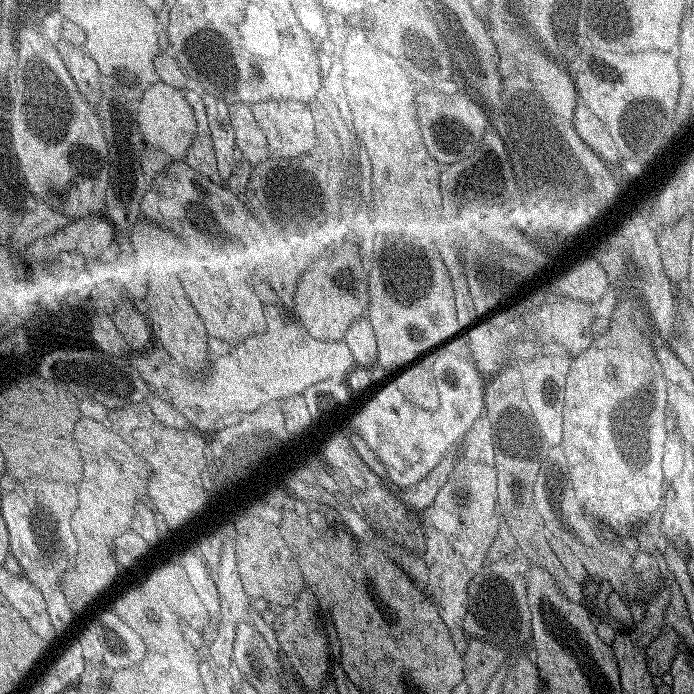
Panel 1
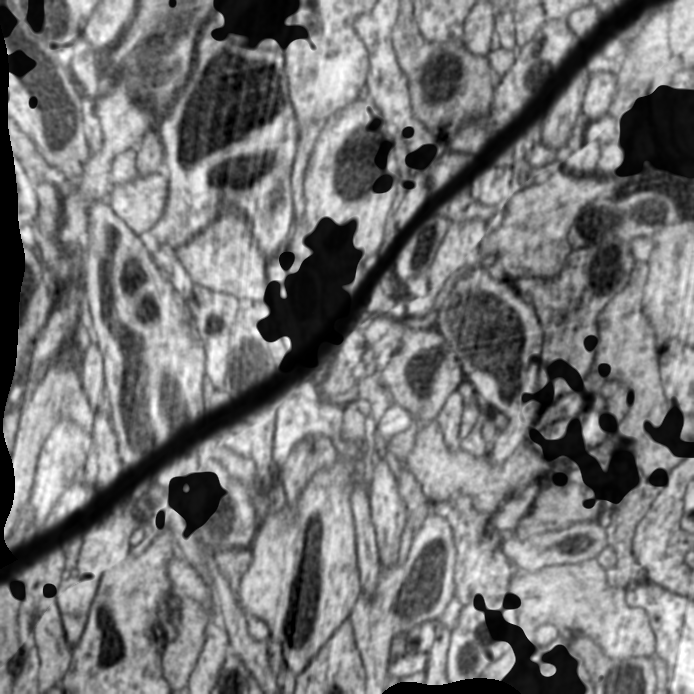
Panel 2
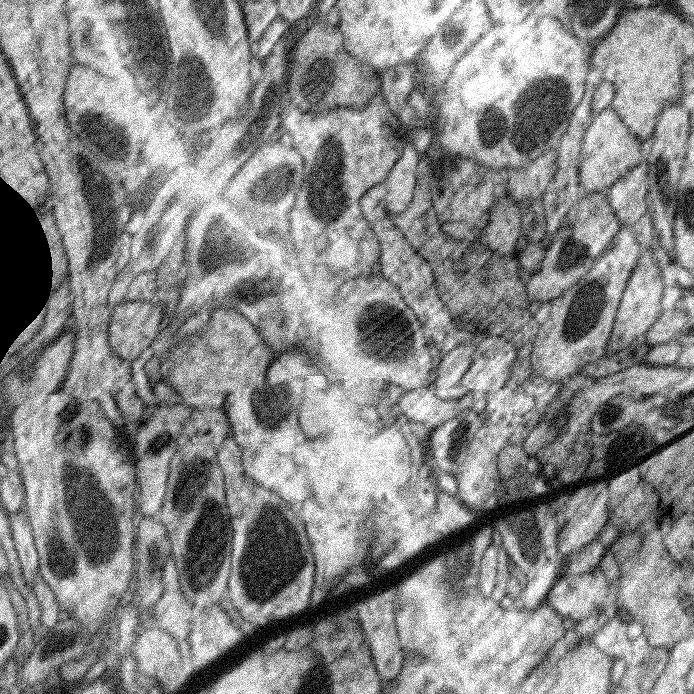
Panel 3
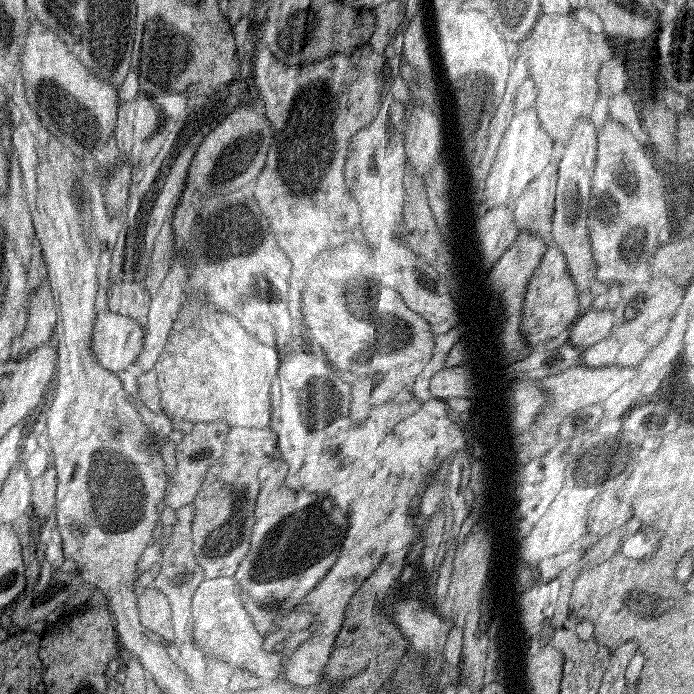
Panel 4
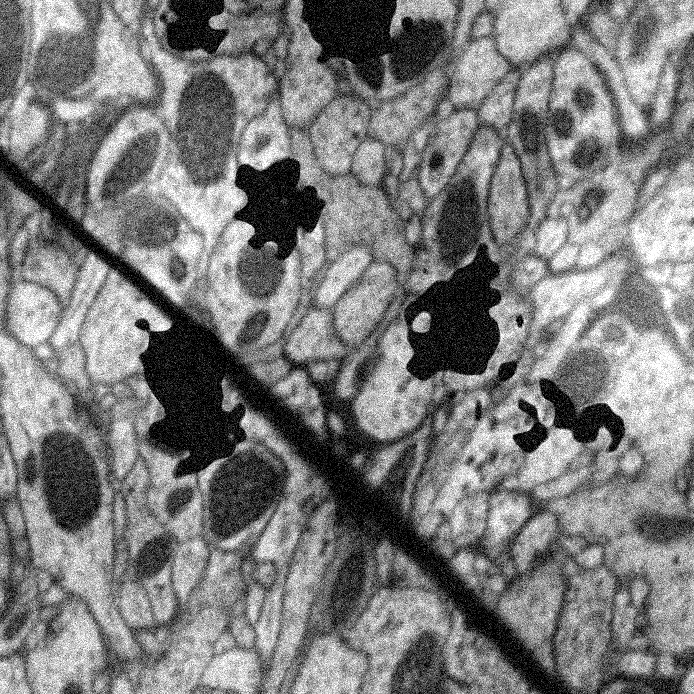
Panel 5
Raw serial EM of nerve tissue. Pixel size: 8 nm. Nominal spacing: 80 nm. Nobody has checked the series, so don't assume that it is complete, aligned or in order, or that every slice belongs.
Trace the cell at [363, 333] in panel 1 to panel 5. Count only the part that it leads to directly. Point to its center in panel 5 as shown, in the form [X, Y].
[348, 267]

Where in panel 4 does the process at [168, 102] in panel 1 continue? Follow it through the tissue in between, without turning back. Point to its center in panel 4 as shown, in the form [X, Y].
[521, 152]

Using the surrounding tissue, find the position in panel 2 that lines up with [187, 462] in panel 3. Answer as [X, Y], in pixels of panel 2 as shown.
[242, 346]

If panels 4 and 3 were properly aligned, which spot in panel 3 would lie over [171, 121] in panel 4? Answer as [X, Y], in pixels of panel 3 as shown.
[201, 157]

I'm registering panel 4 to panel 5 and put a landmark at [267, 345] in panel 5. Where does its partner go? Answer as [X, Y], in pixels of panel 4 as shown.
[400, 386]

